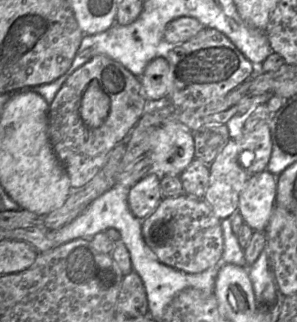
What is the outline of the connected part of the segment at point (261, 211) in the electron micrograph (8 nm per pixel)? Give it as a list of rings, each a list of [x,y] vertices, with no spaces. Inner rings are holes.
[[[268,170],[249,177],[240,193],[238,212],[254,231],[265,231],[276,205],[277,177]]]

